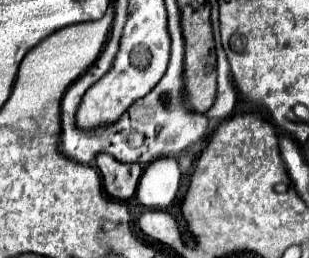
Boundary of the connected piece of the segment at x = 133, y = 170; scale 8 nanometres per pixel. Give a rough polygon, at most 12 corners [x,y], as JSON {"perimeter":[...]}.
{"perimeter":[[95,157],[105,191],[129,199],[141,175],[139,165]]}

